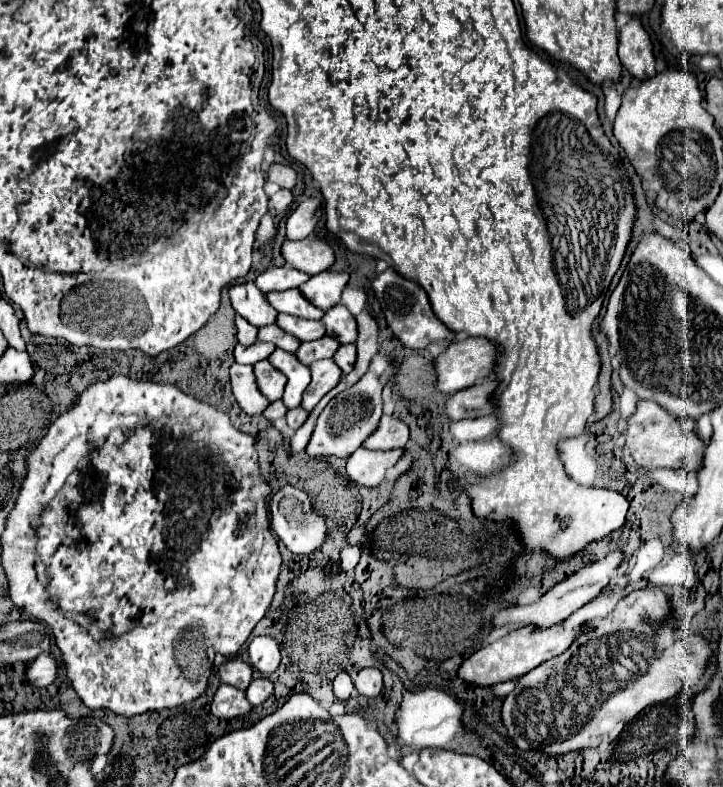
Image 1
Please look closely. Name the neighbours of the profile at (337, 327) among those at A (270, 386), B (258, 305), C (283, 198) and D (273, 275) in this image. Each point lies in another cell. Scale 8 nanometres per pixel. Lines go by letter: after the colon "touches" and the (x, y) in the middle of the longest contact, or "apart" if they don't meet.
A: apart
B: apart
C: apart
D: apart

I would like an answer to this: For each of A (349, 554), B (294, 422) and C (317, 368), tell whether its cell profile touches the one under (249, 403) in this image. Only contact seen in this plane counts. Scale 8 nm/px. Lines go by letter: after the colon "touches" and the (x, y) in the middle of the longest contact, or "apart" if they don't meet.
A: apart
B: apart
C: apart

